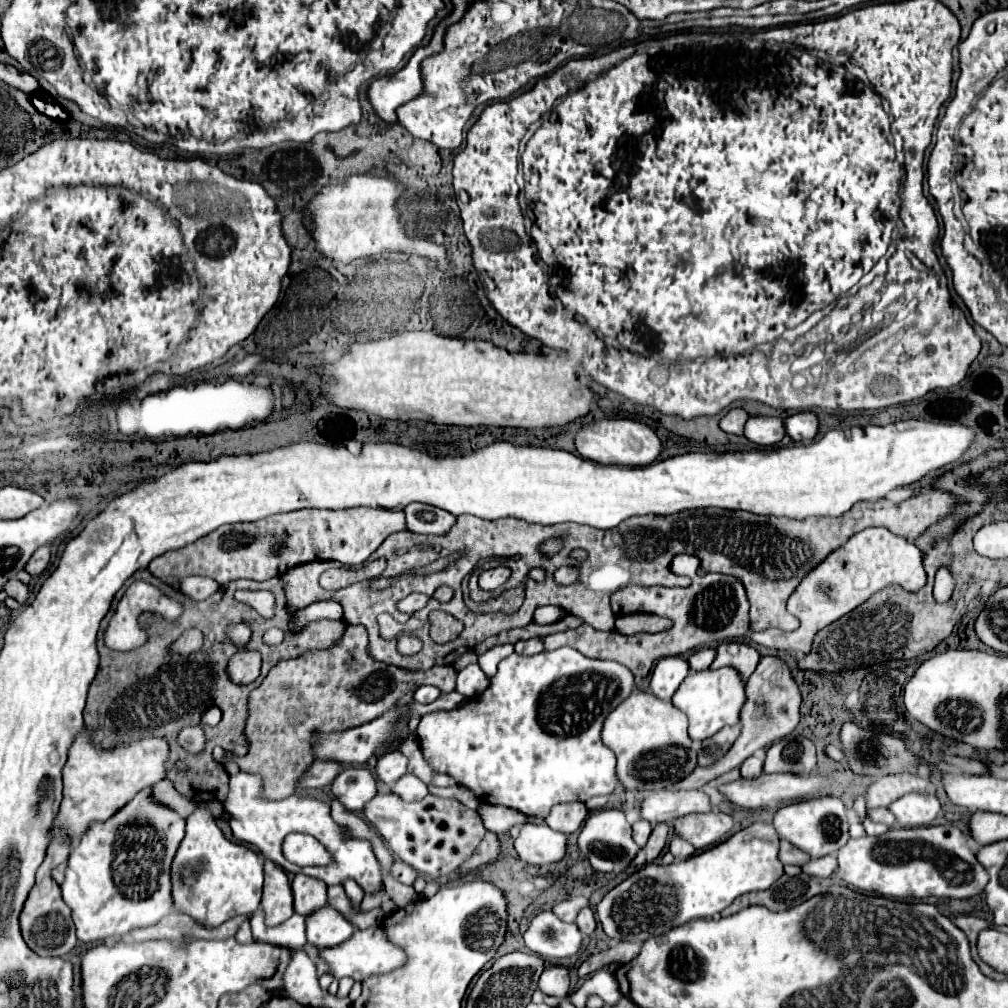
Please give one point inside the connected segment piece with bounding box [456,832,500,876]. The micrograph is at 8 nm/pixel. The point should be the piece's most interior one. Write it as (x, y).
(487, 851)

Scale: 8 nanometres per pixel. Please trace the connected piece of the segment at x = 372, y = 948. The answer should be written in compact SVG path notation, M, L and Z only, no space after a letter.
M374 924L374 926L366 928L366 930L356 930L350 940L342 942L342 946L334 946L330 950L320 950L320 956L328 962L330 972L336 978L350 976L356 982L364 982L366 976L388 974L390 970L396 970L396 968L400 968L400 966L406 964L404 950L400 946L394 946L394 944L388 942L382 924Z

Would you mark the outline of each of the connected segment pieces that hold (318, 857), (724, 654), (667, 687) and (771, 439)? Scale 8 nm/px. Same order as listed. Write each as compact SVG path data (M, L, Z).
M288 834L284 838L284 856L296 866L326 866L332 862L328 850L308 834Z
M724 642L716 648L716 658L712 662L710 668L722 668L722 666L730 666L734 670L738 670L740 678L744 678L744 682L750 678L750 674L756 670L760 662L760 654L744 644L744 642Z
M678 656L662 658L652 672L650 690L660 700L668 702L674 696L674 692L678 690L678 686L682 684L682 680L688 676L688 672L690 672L690 668L684 658L678 658Z
M754 416L748 418L744 436L760 446L772 446L784 438L784 420L768 418L768 416Z

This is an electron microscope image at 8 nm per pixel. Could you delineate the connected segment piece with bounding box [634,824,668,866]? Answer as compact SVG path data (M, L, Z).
M658 824L650 834L648 844L634 858L634 866L644 866L644 864L652 862L662 852L662 848L666 844L666 836L668 836L668 824Z

